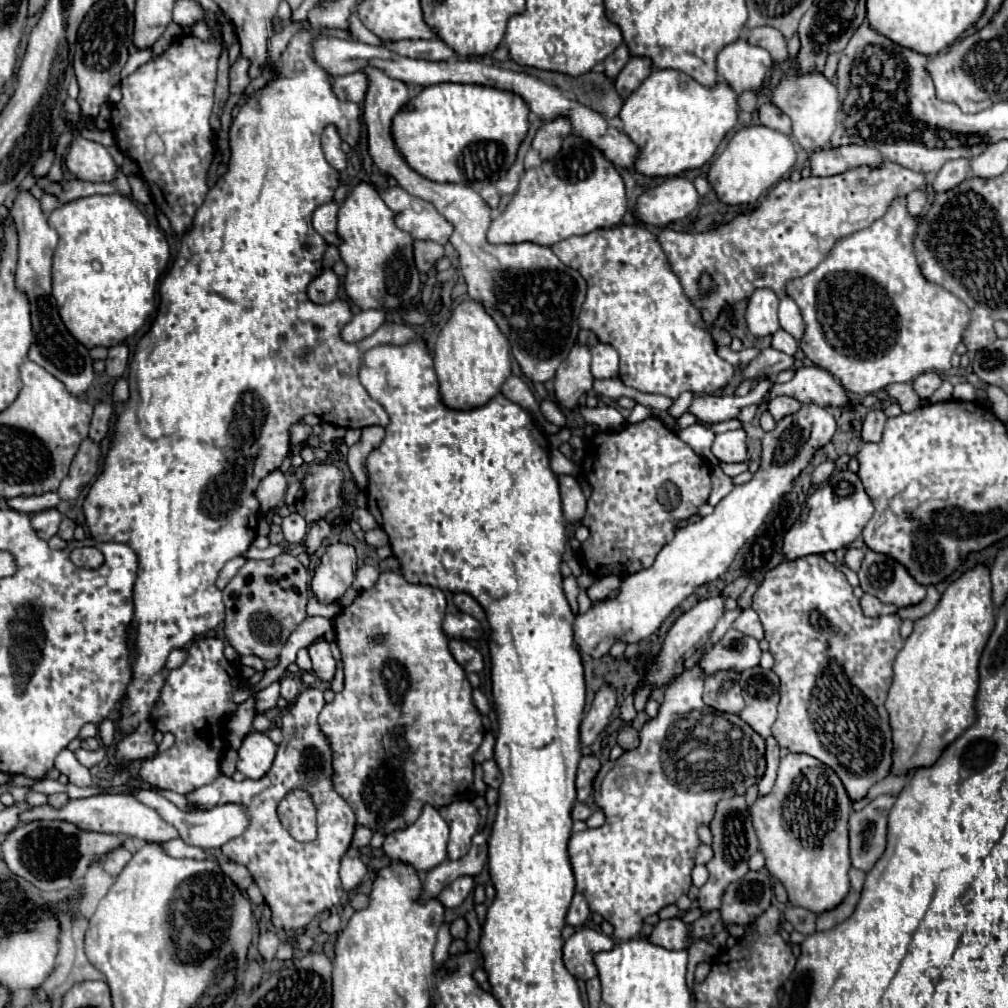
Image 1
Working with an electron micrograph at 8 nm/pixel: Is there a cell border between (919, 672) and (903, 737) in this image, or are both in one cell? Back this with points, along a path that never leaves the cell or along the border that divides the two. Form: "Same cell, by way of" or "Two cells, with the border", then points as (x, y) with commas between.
Same cell, by way of (909, 694)

